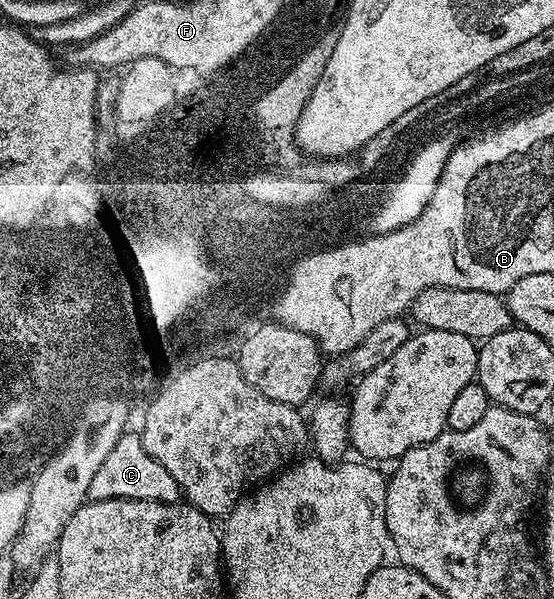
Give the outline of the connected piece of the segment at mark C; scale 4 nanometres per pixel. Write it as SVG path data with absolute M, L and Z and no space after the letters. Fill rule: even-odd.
M122 432L121 437L111 447L107 459L99 466L99 471L91 478L88 494L89 501L110 501L111 499L127 499L128 501L168 501L177 503L182 500L181 489L167 475L167 469L143 447L140 436L136 432Z

